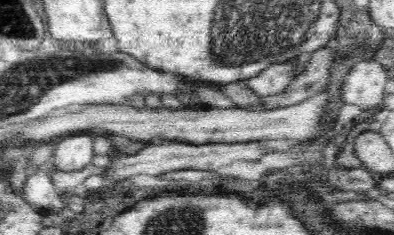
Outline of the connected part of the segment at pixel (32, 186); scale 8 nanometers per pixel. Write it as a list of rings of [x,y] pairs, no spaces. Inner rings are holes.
[[[46,162],[41,166],[36,167],[37,172],[29,175],[25,181],[25,188],[21,191],[25,203],[43,211],[50,211],[52,213],[60,214],[61,210],[66,207],[71,209],[75,214],[79,215],[79,208],[84,212],[84,204],[77,198],[65,203],[60,199],[56,186],[51,181],[49,171],[57,171],[52,163]]]

